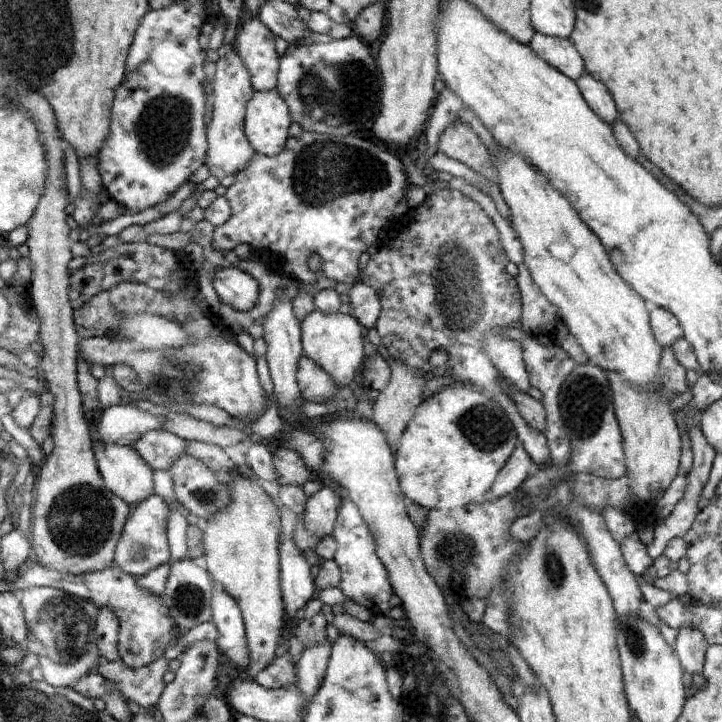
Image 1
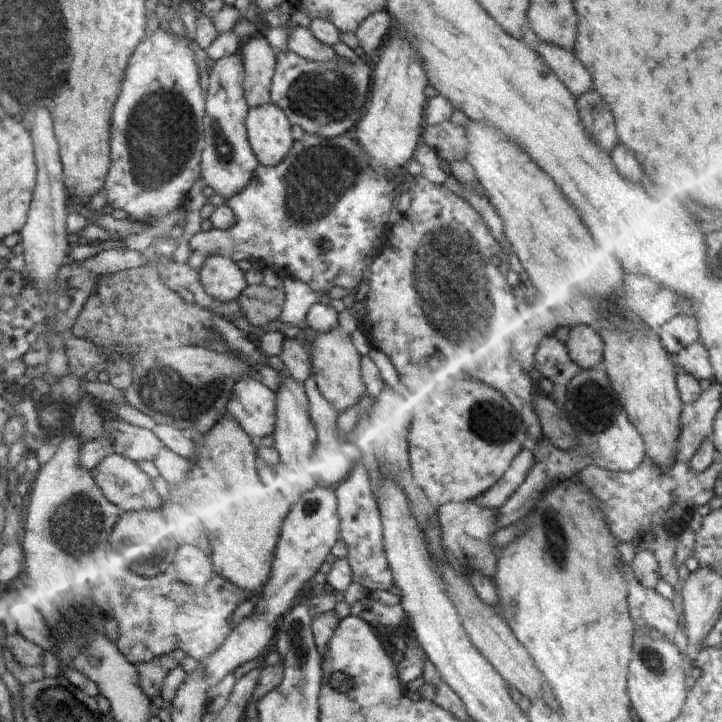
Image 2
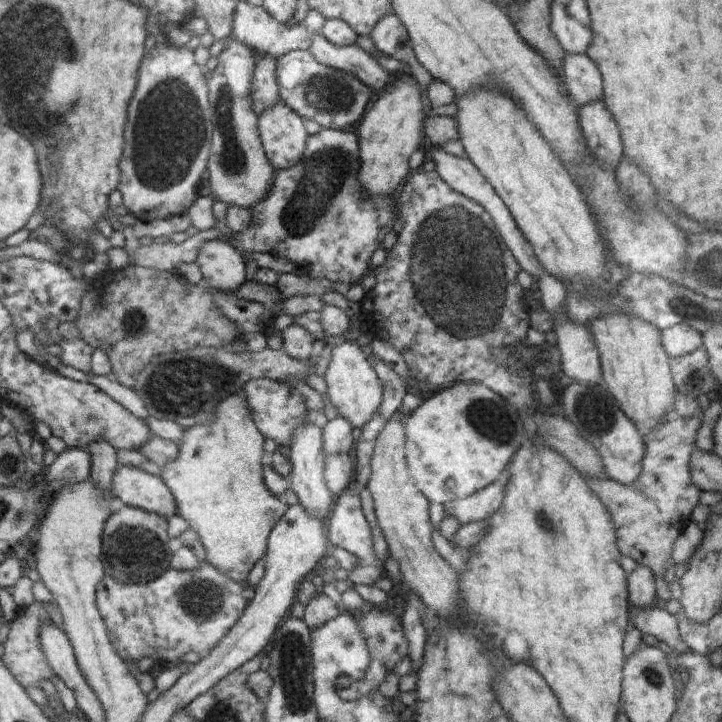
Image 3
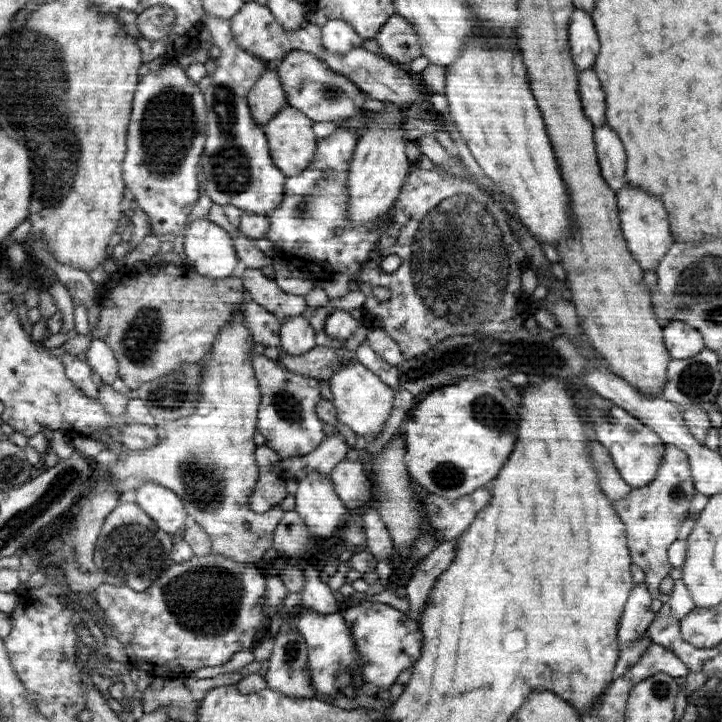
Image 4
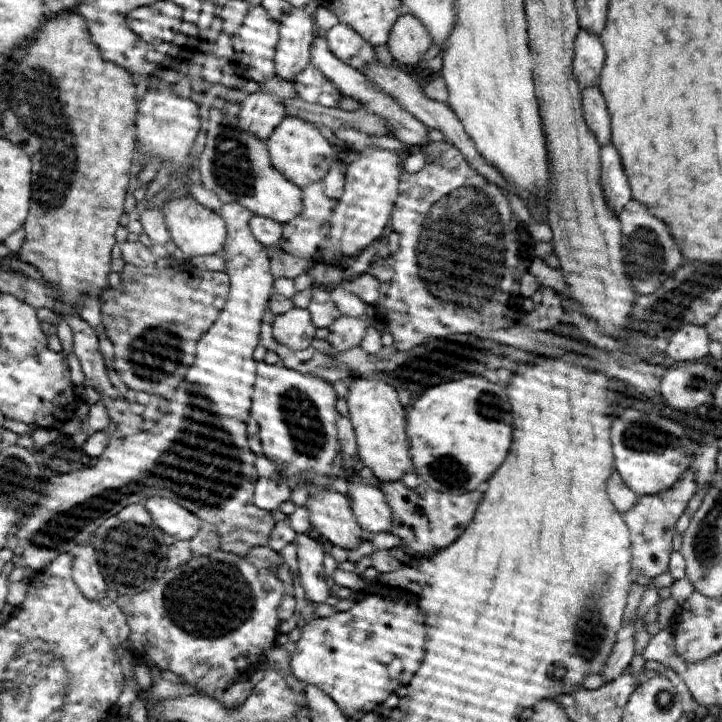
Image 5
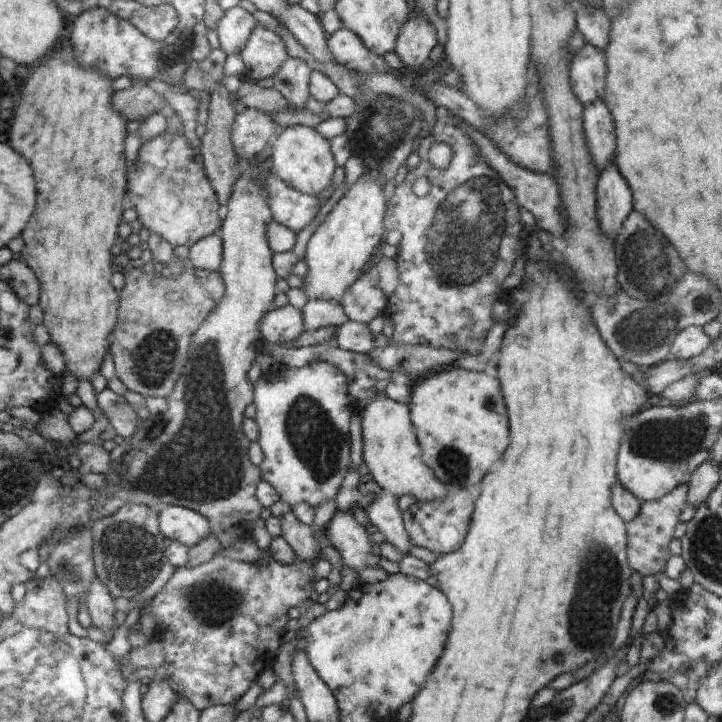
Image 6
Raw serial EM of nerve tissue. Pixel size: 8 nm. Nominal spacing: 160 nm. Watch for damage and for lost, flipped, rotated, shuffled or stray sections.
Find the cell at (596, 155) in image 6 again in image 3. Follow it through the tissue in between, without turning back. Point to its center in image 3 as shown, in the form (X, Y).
(582, 76)

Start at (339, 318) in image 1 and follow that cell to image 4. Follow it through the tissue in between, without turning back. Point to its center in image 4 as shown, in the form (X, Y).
(363, 402)

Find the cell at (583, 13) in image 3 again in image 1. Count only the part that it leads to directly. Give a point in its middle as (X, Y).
(552, 10)

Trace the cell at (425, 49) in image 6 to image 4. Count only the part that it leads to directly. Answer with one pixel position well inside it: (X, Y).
(399, 41)

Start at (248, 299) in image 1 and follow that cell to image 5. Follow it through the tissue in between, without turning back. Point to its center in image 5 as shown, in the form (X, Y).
(197, 231)

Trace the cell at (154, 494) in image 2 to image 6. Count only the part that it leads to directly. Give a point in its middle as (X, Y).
(183, 525)

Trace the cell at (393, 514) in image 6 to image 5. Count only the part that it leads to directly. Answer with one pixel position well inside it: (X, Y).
(371, 508)

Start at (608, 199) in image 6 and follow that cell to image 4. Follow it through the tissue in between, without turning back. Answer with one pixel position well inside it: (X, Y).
(611, 154)

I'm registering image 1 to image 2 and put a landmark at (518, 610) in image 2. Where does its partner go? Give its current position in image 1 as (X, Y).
(512, 614)

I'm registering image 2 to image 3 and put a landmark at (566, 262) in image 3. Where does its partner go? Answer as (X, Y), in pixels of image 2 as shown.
(561, 268)

